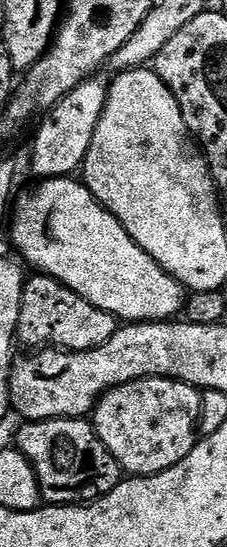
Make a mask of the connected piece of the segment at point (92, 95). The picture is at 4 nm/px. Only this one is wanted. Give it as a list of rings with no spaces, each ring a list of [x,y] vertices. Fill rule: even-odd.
[[[98,79],[85,80],[41,117],[42,125],[34,136],[34,149],[30,152],[30,168],[38,178],[70,176],[85,165],[88,146],[92,146],[92,134],[96,134],[100,114],[106,105],[108,84],[105,79]]]

